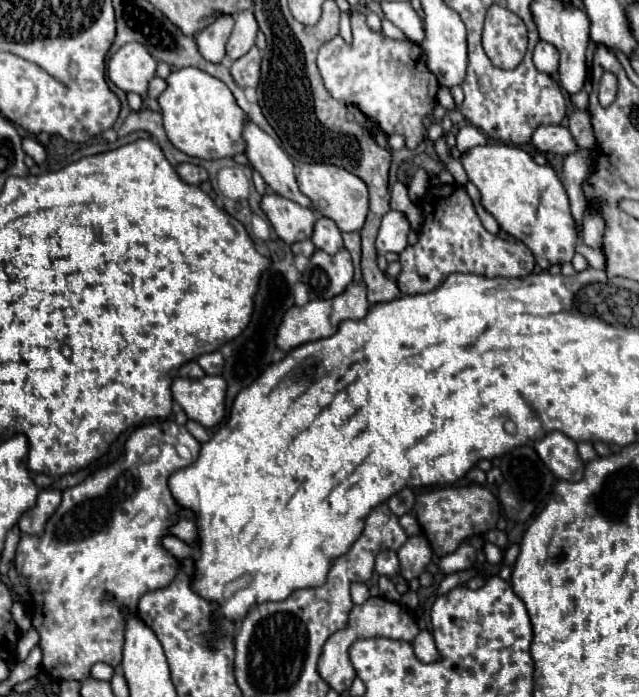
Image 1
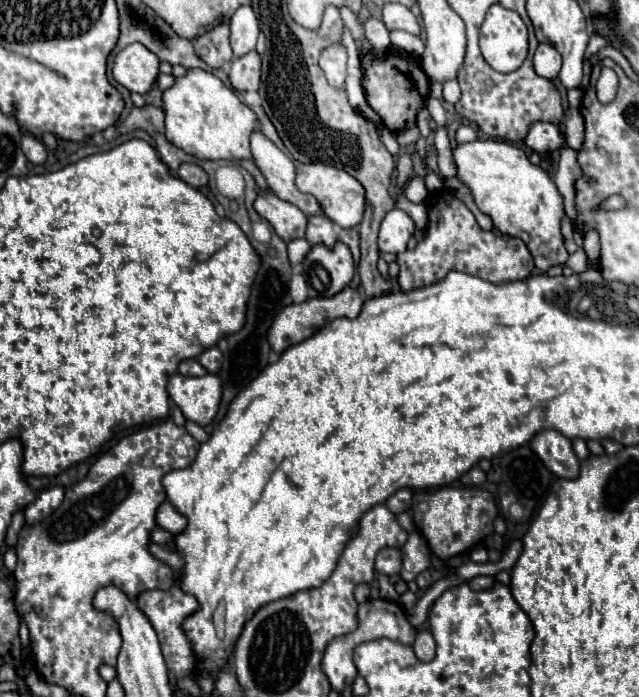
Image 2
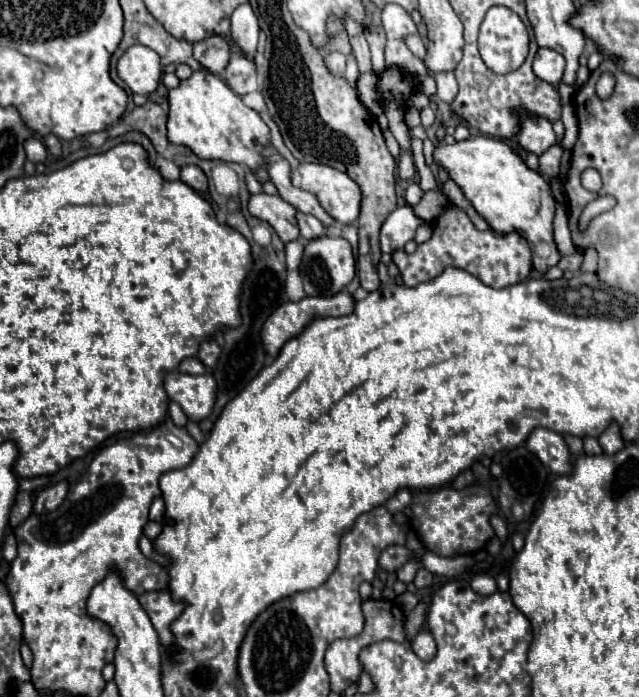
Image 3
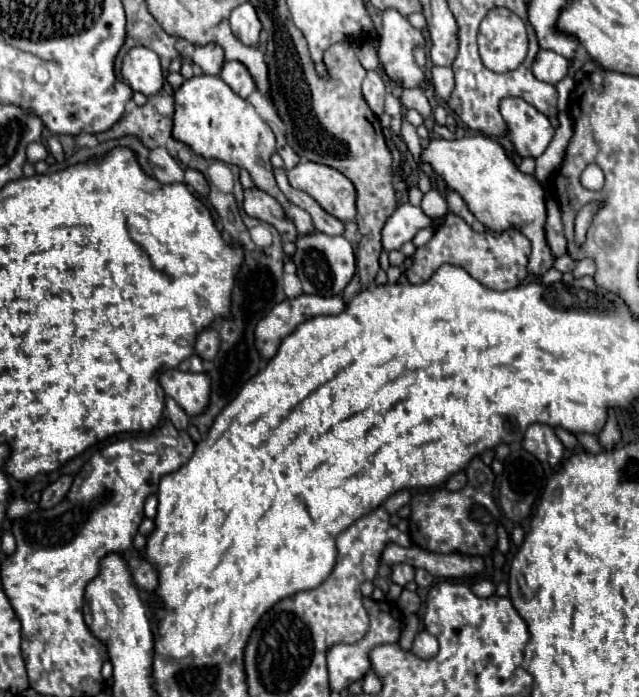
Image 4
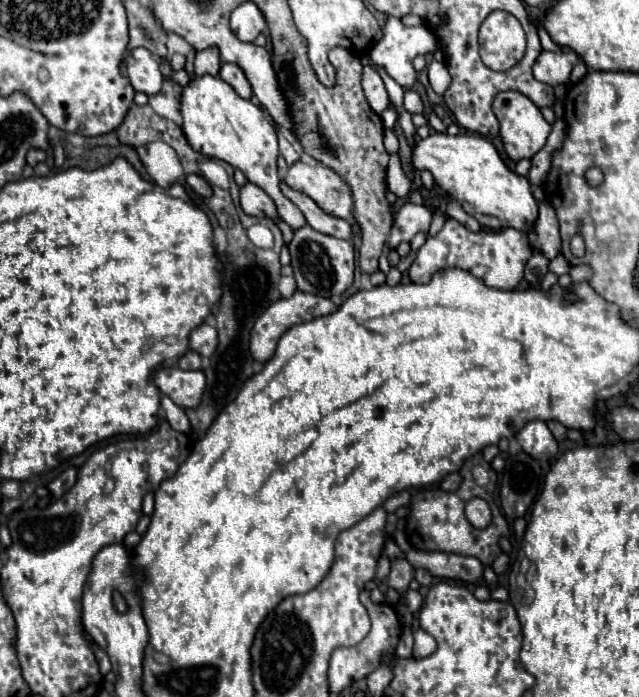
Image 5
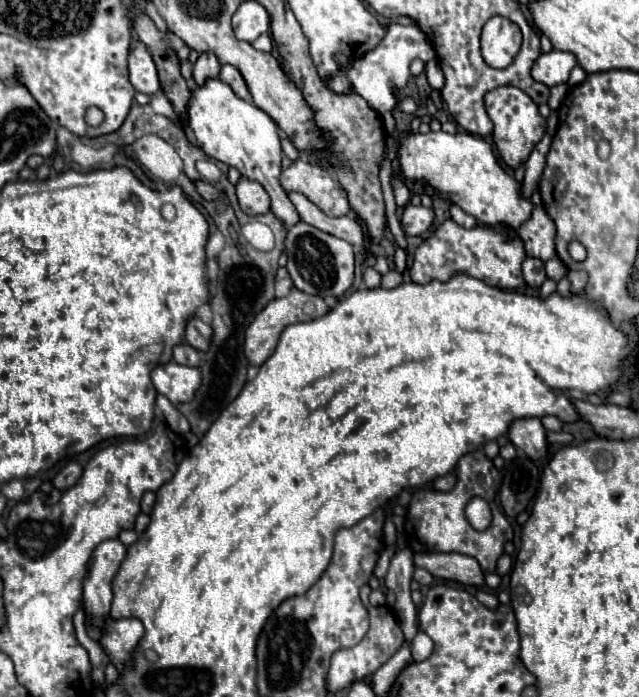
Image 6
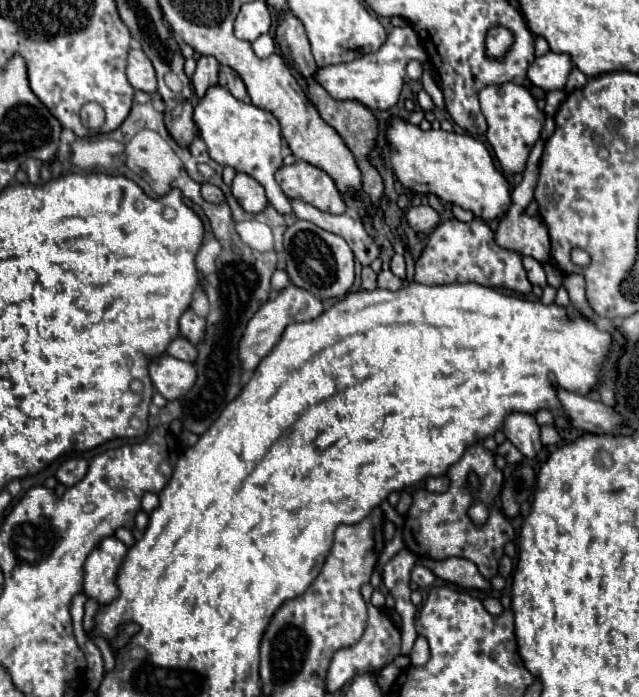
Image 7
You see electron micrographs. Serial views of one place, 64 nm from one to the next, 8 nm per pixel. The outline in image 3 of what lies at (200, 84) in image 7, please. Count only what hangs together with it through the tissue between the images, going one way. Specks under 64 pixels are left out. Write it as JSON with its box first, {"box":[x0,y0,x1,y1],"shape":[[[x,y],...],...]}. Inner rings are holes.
{"box":[194,36,230,74],"shape":[[[212,36],[208,40],[194,44],[194,58],[212,74],[222,74],[230,60],[230,50],[224,38]]]}

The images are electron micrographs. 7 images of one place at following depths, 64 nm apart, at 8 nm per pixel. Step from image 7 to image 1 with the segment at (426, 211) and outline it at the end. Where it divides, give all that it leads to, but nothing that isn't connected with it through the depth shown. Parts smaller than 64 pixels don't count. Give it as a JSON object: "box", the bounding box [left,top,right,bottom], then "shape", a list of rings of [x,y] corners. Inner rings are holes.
{"box":[376,210,410,254],"shape":[[[390,210],[382,218],[380,232],[376,238],[376,250],[380,254],[386,254],[386,252],[400,254],[408,246],[408,232],[410,232],[408,218],[398,210]]]}

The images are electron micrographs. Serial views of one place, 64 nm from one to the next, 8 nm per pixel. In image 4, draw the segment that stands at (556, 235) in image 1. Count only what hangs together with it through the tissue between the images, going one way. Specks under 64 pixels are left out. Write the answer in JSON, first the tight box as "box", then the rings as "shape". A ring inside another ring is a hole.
{"box":[420,134,554,276],"shape":[[[466,134],[462,138],[446,140],[446,138],[430,138],[428,146],[422,150],[420,162],[430,164],[436,176],[440,176],[448,188],[458,192],[462,200],[468,204],[470,212],[488,228],[488,230],[524,230],[524,236],[532,242],[536,252],[536,262],[530,258],[528,274],[542,276],[546,274],[554,258],[544,240],[544,192],[534,176],[522,174],[512,160],[506,156],[502,146],[482,134]],[[534,262],[534,264],[532,264]]]}

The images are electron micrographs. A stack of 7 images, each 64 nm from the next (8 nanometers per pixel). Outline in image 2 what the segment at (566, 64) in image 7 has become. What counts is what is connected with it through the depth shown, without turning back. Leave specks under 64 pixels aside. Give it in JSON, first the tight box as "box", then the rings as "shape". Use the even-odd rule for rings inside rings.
{"box":[534,44,562,80],"shape":[[[540,44],[534,54],[536,74],[548,80],[554,80],[558,78],[560,68],[562,68],[562,56],[558,56],[558,52],[550,44]]]}

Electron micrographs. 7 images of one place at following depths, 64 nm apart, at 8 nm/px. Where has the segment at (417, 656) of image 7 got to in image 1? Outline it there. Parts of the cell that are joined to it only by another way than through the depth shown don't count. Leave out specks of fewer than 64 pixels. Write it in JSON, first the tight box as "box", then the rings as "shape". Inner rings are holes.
{"box":[412,630,438,662],"shape":[[[422,630],[414,638],[412,646],[414,646],[414,652],[416,652],[420,662],[434,662],[434,660],[438,660],[438,650],[436,650],[434,638],[432,638],[432,634],[428,630]]]}

